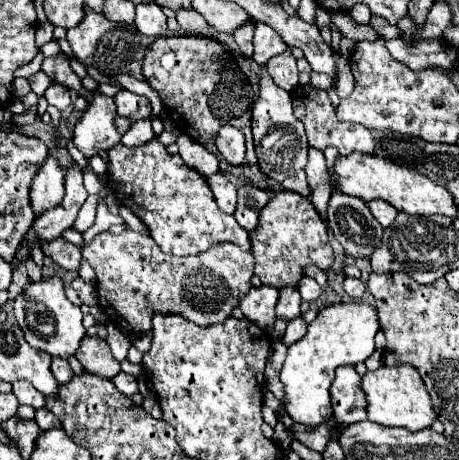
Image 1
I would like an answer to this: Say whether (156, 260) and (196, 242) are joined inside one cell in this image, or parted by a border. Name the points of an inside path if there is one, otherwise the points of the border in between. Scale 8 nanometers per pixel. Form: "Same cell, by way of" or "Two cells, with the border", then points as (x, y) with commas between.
Two cells, with the border (149, 234), (164, 253), (177, 257), (199, 255), (210, 247), (225, 242), (234, 243), (235, 246), (241, 247), (244, 251), (251, 252)

